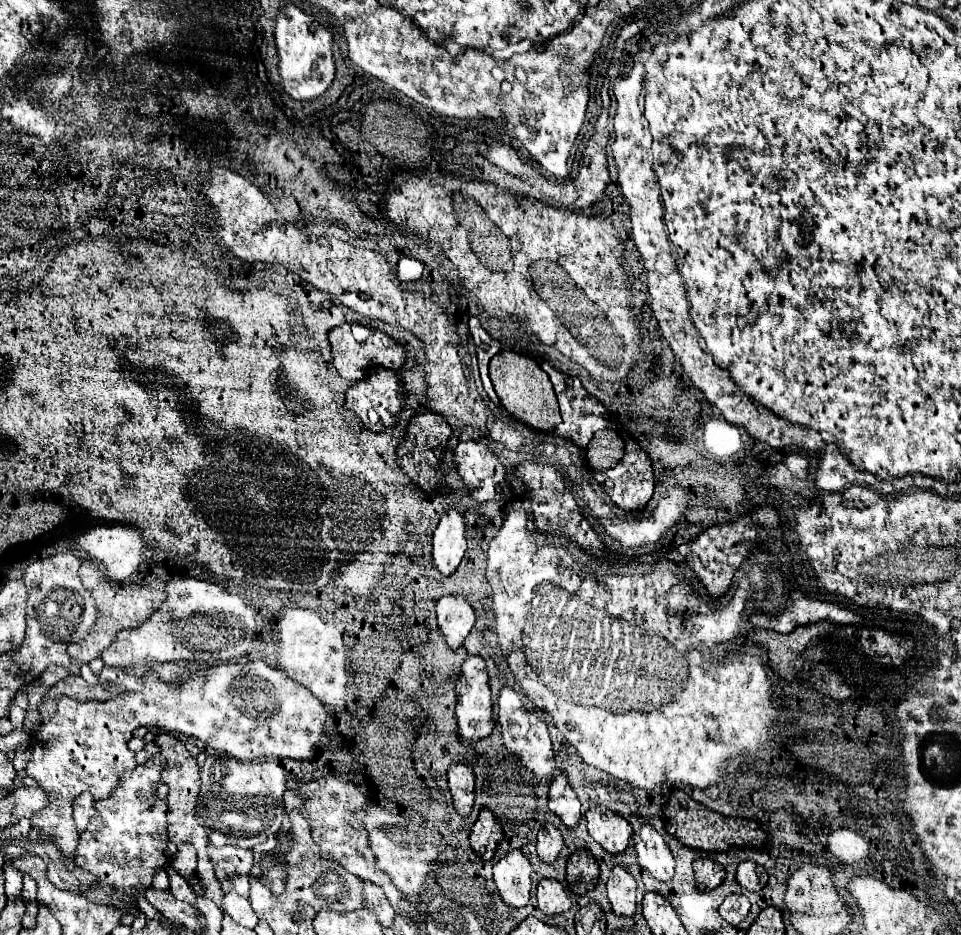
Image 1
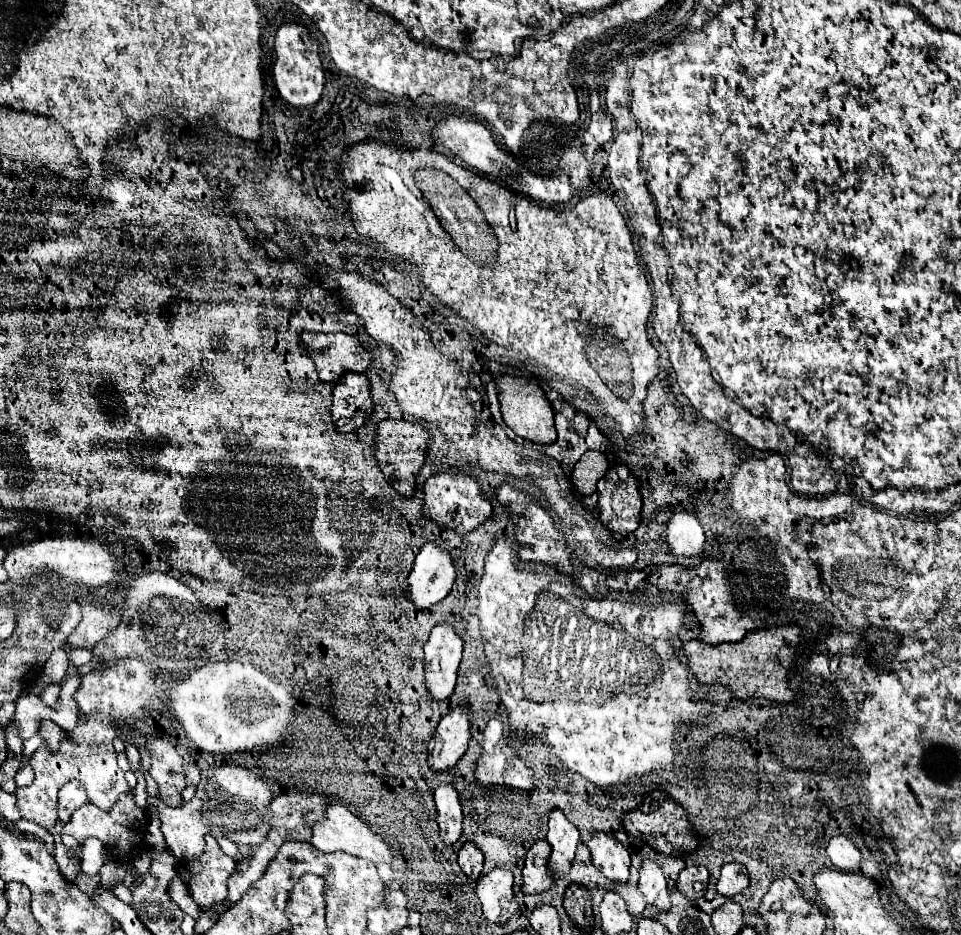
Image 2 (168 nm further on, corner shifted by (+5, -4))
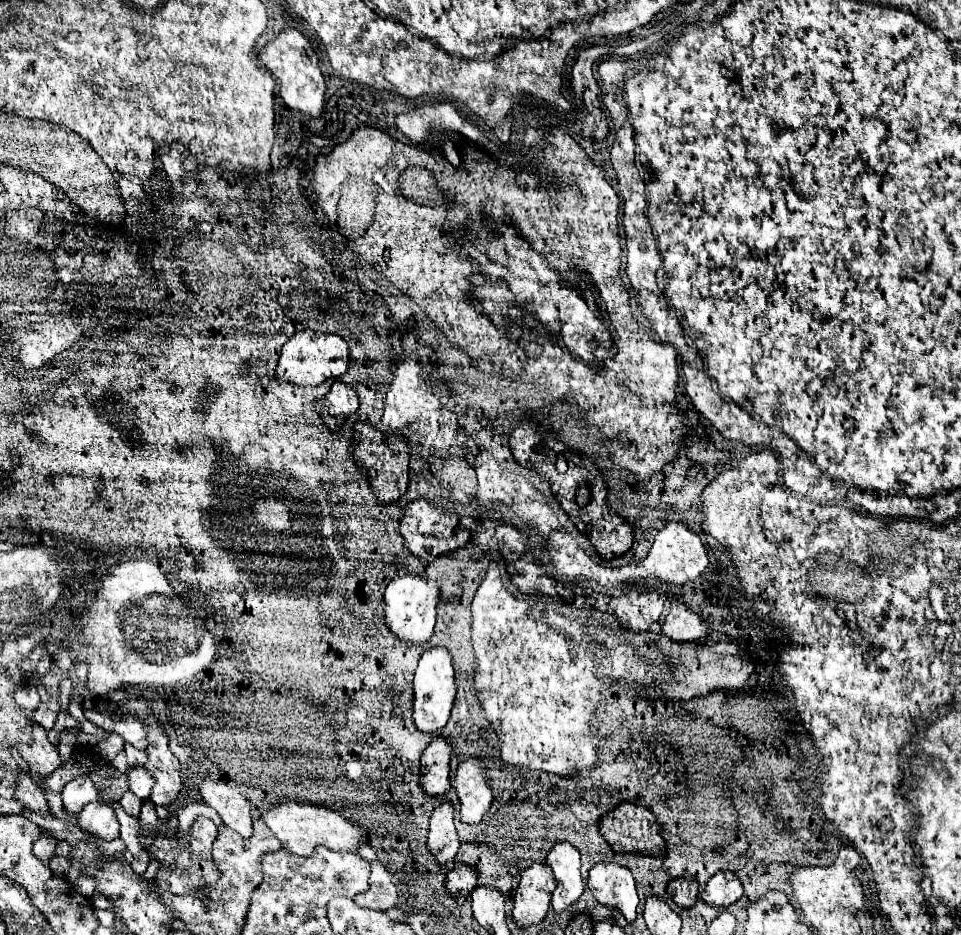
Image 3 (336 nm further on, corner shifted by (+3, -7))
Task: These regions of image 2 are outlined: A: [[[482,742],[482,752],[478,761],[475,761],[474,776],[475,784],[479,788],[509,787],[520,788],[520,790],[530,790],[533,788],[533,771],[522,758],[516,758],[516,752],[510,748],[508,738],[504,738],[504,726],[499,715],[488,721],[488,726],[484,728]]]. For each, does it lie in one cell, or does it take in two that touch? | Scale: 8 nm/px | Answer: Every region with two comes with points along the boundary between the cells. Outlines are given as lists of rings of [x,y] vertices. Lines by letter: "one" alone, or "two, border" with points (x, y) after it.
A: one

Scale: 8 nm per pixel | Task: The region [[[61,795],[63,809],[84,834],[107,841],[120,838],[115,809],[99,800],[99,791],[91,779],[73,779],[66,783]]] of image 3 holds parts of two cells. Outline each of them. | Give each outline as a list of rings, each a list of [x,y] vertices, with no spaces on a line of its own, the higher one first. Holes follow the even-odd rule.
[[[78,777],[66,783],[62,791],[63,809],[72,819],[76,819],[82,808],[93,801],[99,800],[99,791],[87,777]]]
[[[100,800],[83,807],[75,823],[84,834],[91,837],[107,841],[120,838],[120,823],[115,809]]]

